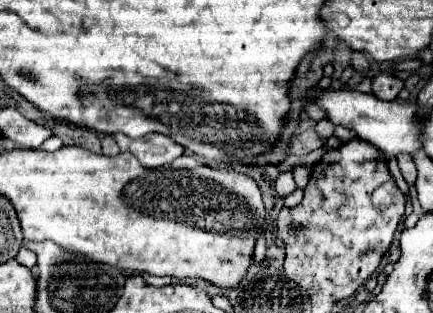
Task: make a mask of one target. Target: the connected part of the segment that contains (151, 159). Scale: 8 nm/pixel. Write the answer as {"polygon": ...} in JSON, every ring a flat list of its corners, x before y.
{"polygon":[[113,133,121,151,133,153,145,167,165,167,183,155,183,147,171,137,161,133,149,133,139,139,131,139,123,133]]}

